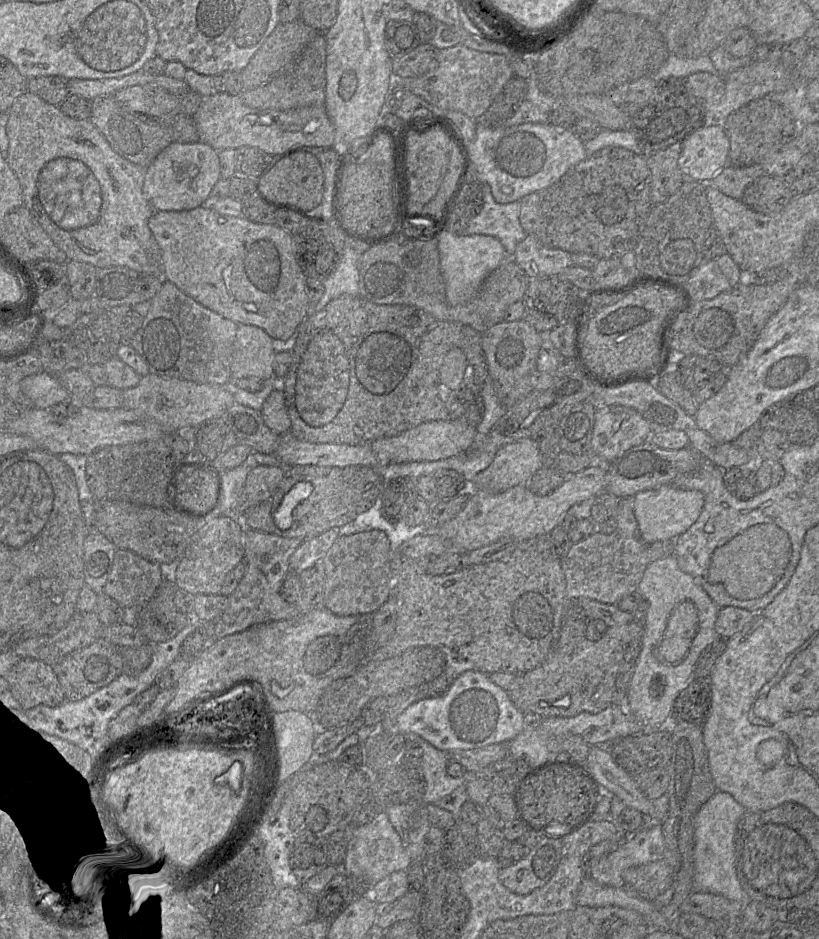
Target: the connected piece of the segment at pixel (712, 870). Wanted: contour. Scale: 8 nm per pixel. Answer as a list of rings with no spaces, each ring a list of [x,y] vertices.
[[[716,791],[704,803],[694,819],[693,889],[695,892],[709,892],[729,900],[747,902],[735,869],[735,834],[745,808],[728,793]]]

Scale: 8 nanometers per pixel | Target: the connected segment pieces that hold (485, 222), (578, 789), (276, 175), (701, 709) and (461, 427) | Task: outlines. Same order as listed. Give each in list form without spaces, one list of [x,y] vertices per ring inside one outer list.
[[[483,185],[483,205],[480,213],[472,218],[468,234],[482,234],[497,238],[512,258],[518,244],[528,235],[520,223],[520,211],[520,201],[499,203],[494,199],[490,187]]]
[[[567,765],[551,766],[525,780],[517,795],[520,817],[532,827],[549,823],[572,825],[584,819],[594,802],[594,791],[588,779]]]
[[[304,150],[292,151],[257,179],[257,190],[264,200],[283,203],[298,212],[315,209],[322,201],[324,175],[316,157]]]
[[[694,678],[675,699],[672,709],[673,723],[703,725],[712,707],[709,679]]]
[[[464,419],[430,421],[398,435],[371,441],[369,446],[380,465],[436,461],[464,453],[472,446],[475,435],[475,427],[470,426]]]

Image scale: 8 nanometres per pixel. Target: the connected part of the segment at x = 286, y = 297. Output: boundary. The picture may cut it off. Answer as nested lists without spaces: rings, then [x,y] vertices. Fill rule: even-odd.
[[[203,206],[182,211],[155,211],[148,220],[148,227],[161,251],[162,279],[172,283],[196,303],[222,318],[232,321],[237,326],[257,328],[263,331],[273,341],[287,341],[292,337],[300,324],[309,316],[306,279],[296,259],[296,243],[293,237],[280,227],[254,223],[245,217],[226,216]]]

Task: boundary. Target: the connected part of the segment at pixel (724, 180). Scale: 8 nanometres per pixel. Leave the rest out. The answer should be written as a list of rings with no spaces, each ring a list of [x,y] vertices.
[[[761,164],[746,167],[726,166],[708,184],[733,199],[741,200],[745,189],[763,175],[765,172]]]

